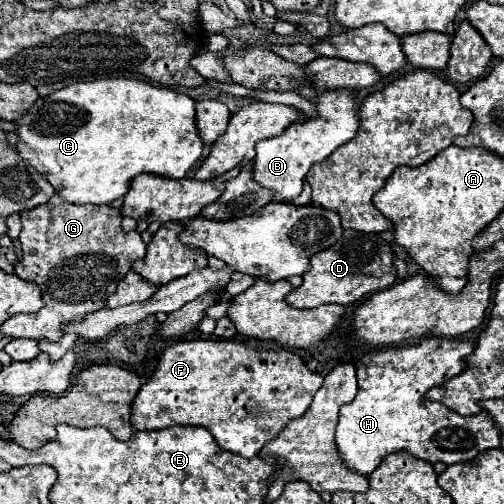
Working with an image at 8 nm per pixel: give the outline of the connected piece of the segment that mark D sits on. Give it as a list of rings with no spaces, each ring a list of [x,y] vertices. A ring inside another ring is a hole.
[[[343,231],[339,241],[335,241],[329,249],[311,257],[311,265],[303,275],[303,283],[293,289],[285,301],[297,309],[311,309],[325,303],[351,305],[365,299],[371,293],[383,291],[391,287],[397,279],[393,267],[393,249],[391,245],[377,233],[361,233],[361,231]]]

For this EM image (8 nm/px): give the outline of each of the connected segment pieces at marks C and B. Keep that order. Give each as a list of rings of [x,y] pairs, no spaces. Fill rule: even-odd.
[[[125,77],[73,83],[39,97],[15,125],[19,157],[37,169],[63,201],[75,205],[111,203],[123,197],[129,181],[141,173],[183,179],[203,151],[191,97]]]
[[[335,89],[317,93],[315,117],[305,117],[303,123],[293,123],[279,137],[257,143],[255,179],[263,187],[275,191],[275,201],[291,201],[303,189],[303,181],[313,163],[327,159],[337,147],[355,137],[359,129],[359,115],[355,109],[355,89]]]

